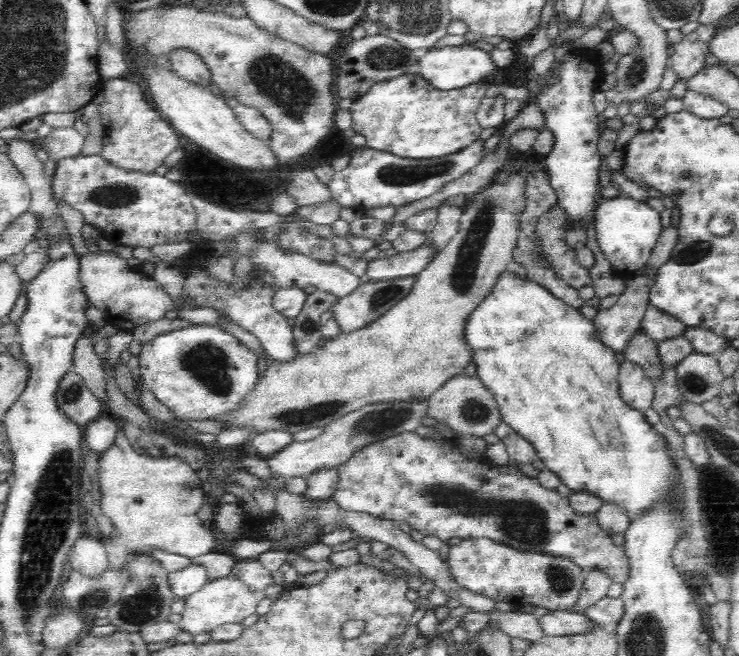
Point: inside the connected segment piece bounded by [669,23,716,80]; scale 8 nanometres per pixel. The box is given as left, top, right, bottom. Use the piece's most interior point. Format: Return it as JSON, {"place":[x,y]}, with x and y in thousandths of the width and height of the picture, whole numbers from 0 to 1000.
{"place":[932,87]}

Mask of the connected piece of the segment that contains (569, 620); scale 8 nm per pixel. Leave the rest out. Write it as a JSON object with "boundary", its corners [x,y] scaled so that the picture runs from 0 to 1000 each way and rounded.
{"boundary":[[[736,931],[728,938],[733,962],[739,970],[763,970],[771,966],[790,966],[804,957],[805,948],[790,934],[769,931]]]}

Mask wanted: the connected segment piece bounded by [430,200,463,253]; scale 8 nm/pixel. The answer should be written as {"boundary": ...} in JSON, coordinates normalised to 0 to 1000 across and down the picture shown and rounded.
{"boundary":[[[598,305],[590,314],[590,320],[591,337],[582,355],[582,366],[589,384],[594,386],[609,369],[609,363],[617,357],[627,317],[604,311],[602,305]]]}

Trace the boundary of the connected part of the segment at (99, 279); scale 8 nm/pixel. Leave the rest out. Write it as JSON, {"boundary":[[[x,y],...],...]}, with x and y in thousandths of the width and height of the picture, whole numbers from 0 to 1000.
{"boundary":[[[118,384],[107,401],[107,425],[119,459],[135,473],[141,492],[153,495],[160,505],[181,503],[198,492],[219,488],[226,476],[237,474],[241,466],[241,460],[235,460],[206,421],[189,419],[188,410],[173,404],[171,395],[156,384]]]}

